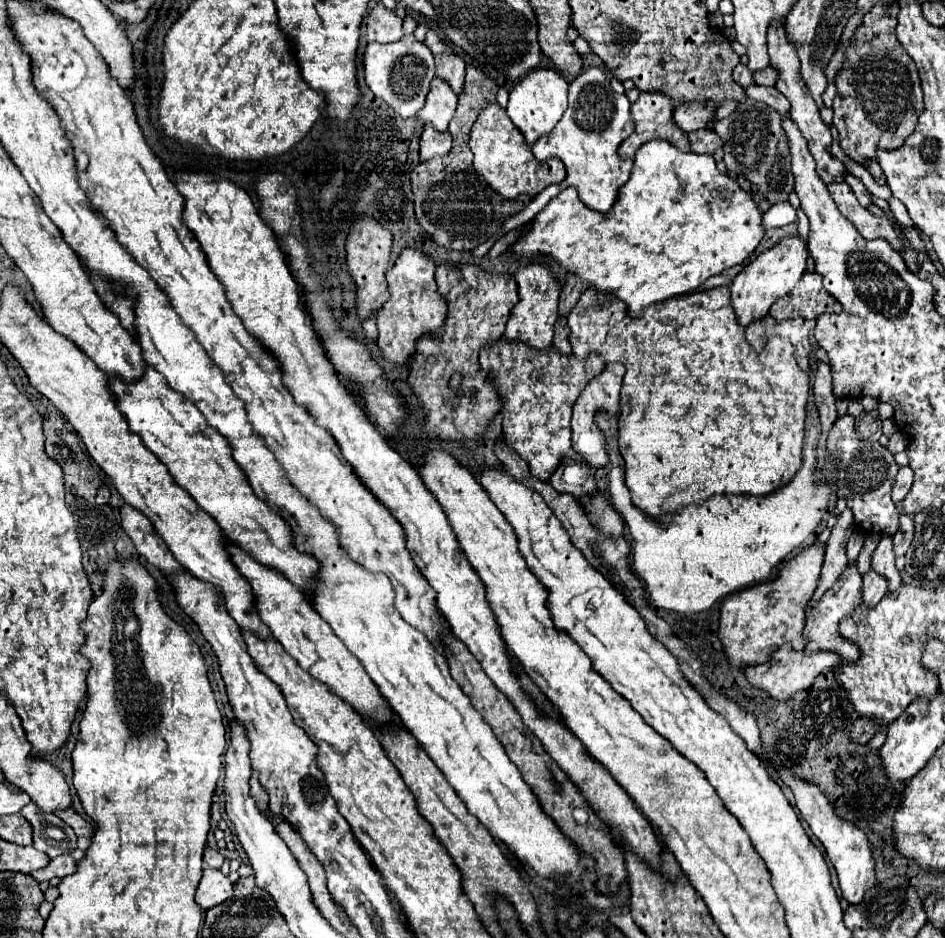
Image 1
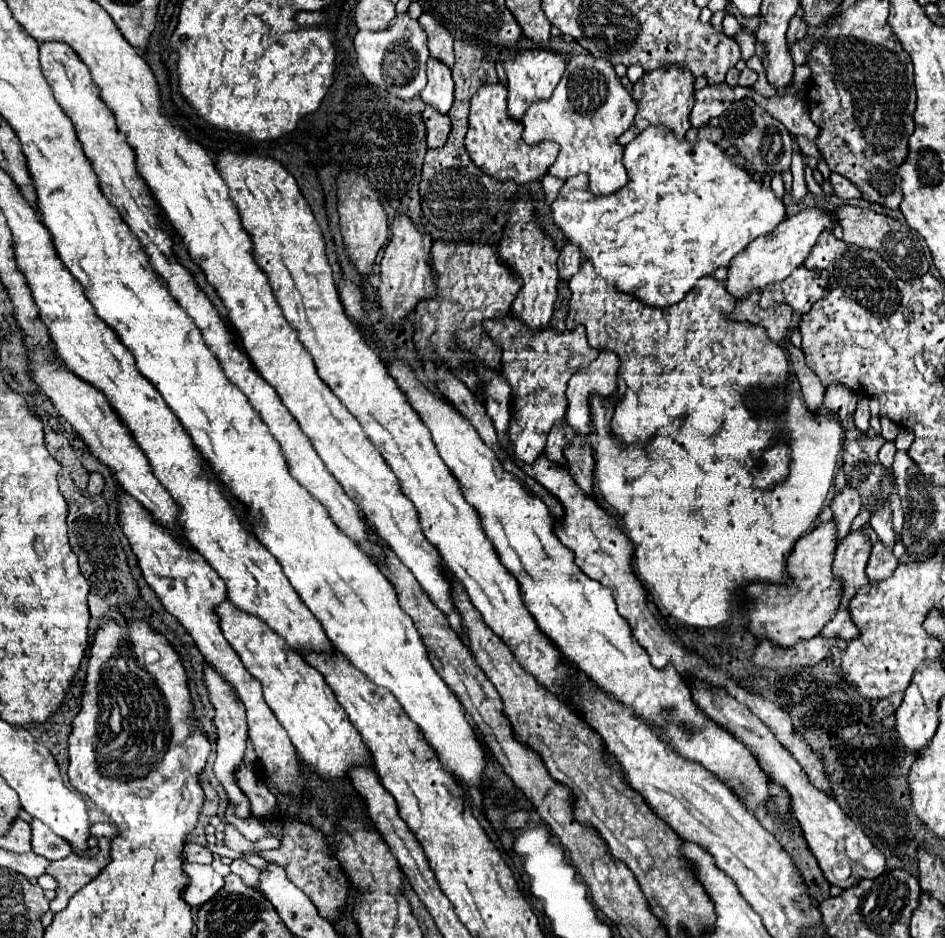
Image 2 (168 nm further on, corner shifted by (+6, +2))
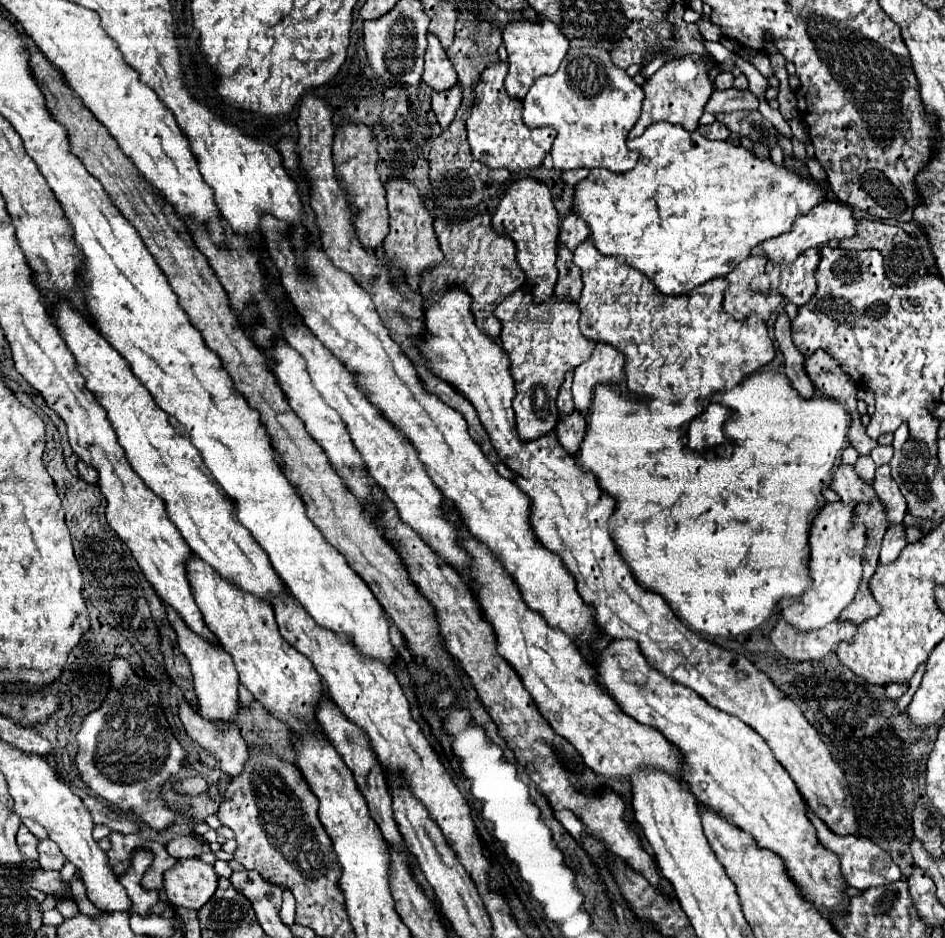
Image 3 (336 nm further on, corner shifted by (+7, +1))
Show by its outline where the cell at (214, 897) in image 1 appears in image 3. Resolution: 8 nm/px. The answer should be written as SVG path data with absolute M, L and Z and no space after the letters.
M181 859L173 869L165 873L165 897L175 907L201 909L217 889L217 875L213 865L201 859Z

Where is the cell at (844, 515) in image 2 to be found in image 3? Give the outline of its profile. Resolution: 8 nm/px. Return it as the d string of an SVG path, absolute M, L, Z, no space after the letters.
M839 465L833 475L831 489L841 497L845 505L849 503L873 503L877 495L869 485L865 485L851 465Z

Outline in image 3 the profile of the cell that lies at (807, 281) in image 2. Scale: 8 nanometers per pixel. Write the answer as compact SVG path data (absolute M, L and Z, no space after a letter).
M809 249L797 257L791 265L773 265L767 262L765 274L768 274L771 290L776 290L785 297L785 301L801 307L805 305L817 289L815 273L819 265L819 249Z

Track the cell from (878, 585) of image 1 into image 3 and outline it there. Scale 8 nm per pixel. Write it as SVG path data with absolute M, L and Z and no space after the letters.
M889 525L887 533L883 537L883 545L881 545L879 565L893 563L905 545L907 545L905 543L905 525Z

